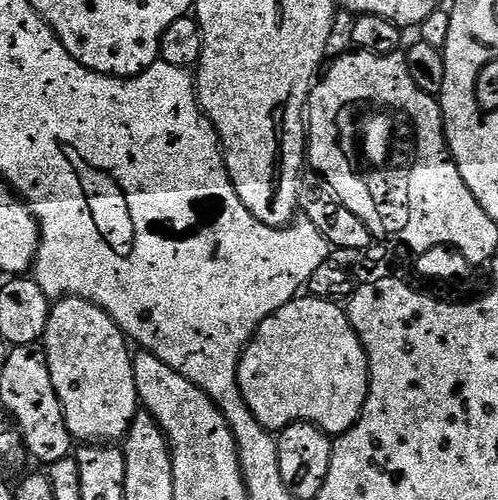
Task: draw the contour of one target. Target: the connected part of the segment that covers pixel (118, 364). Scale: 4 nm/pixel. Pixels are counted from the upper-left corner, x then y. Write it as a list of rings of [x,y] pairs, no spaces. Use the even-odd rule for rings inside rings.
[[[68,296],[50,309],[44,347],[52,386],[56,386],[71,437],[82,440],[78,442],[121,441],[140,405],[134,381],[134,356],[120,326],[100,306]]]

